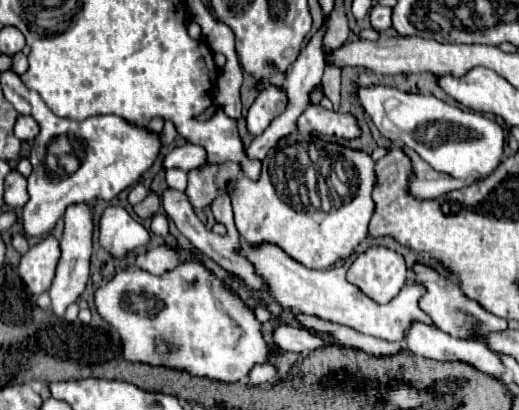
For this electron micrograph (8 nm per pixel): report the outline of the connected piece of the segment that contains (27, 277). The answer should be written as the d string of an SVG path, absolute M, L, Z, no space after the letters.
M50 235L38 245L30 247L30 251L20 259L18 273L32 297L38 297L40 293L48 291L54 279L58 257L60 257L58 241Z

